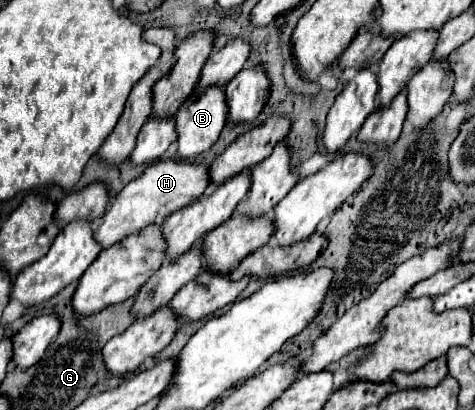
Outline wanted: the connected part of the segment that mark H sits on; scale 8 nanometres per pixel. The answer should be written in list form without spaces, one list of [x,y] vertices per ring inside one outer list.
[[[162,159],[158,163],[152,163],[150,167],[146,167],[146,171],[138,179],[130,181],[114,197],[110,209],[104,213],[98,227],[94,229],[94,239],[102,249],[108,249],[108,247],[120,243],[124,237],[128,237],[132,233],[140,233],[144,227],[154,225],[156,221],[186,207],[190,201],[200,197],[208,185],[210,185],[208,165],[178,161],[178,159],[176,161]]]

